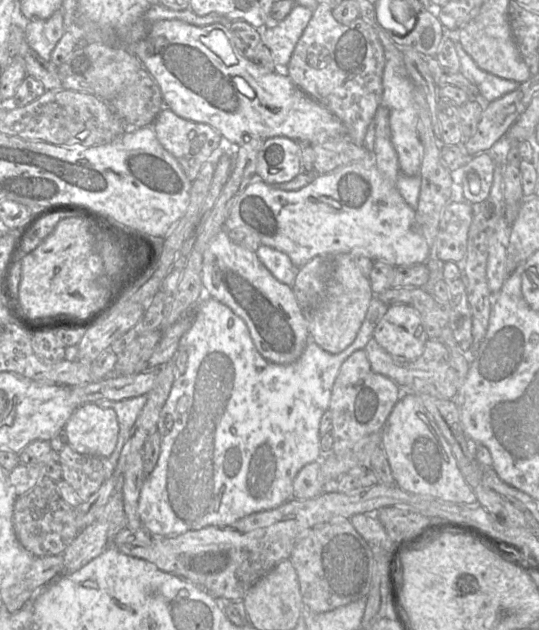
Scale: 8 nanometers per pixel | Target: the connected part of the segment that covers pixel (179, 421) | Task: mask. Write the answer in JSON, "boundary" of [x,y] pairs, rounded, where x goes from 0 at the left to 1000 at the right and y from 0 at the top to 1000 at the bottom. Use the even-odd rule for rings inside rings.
{"boundary":[[[382,467],[358,487],[360,506],[353,522],[334,538],[332,554],[341,554],[349,575],[341,594],[325,602],[314,630],[299,651],[297,662],[314,659],[321,668],[317,683],[301,695],[299,717],[289,741],[271,757],[262,776],[256,814],[267,838],[286,851],[327,851],[353,841],[401,833],[425,833],[436,827],[490,810],[512,806],[544,790],[544,762],[551,751],[568,738],[592,732],[597,725],[594,713],[592,675],[597,659],[609,651],[616,614],[635,576],[659,557],[675,554],[692,537],[698,516],[720,492],[716,483],[694,470],[685,483],[679,503],[662,529],[659,540],[635,559],[614,562],[592,551],[577,537],[558,565],[536,578],[512,578],[492,570],[475,554],[456,513],[423,486]]]}

